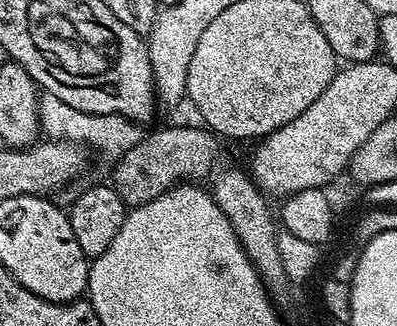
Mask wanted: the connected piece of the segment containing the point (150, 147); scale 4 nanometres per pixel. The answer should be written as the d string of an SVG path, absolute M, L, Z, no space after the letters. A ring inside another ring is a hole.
M171 125L168 129L155 129L148 137L147 134L140 136L139 142L114 162L115 174L109 181L117 195L121 195L124 205L134 207L149 203L180 179L199 183L202 177L203 180L210 178L217 165L215 156L219 153L221 141L210 129L196 125Z

